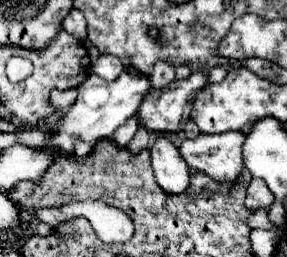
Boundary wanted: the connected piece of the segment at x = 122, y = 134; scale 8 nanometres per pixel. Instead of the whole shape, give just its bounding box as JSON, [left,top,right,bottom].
[112,117,138,146]

